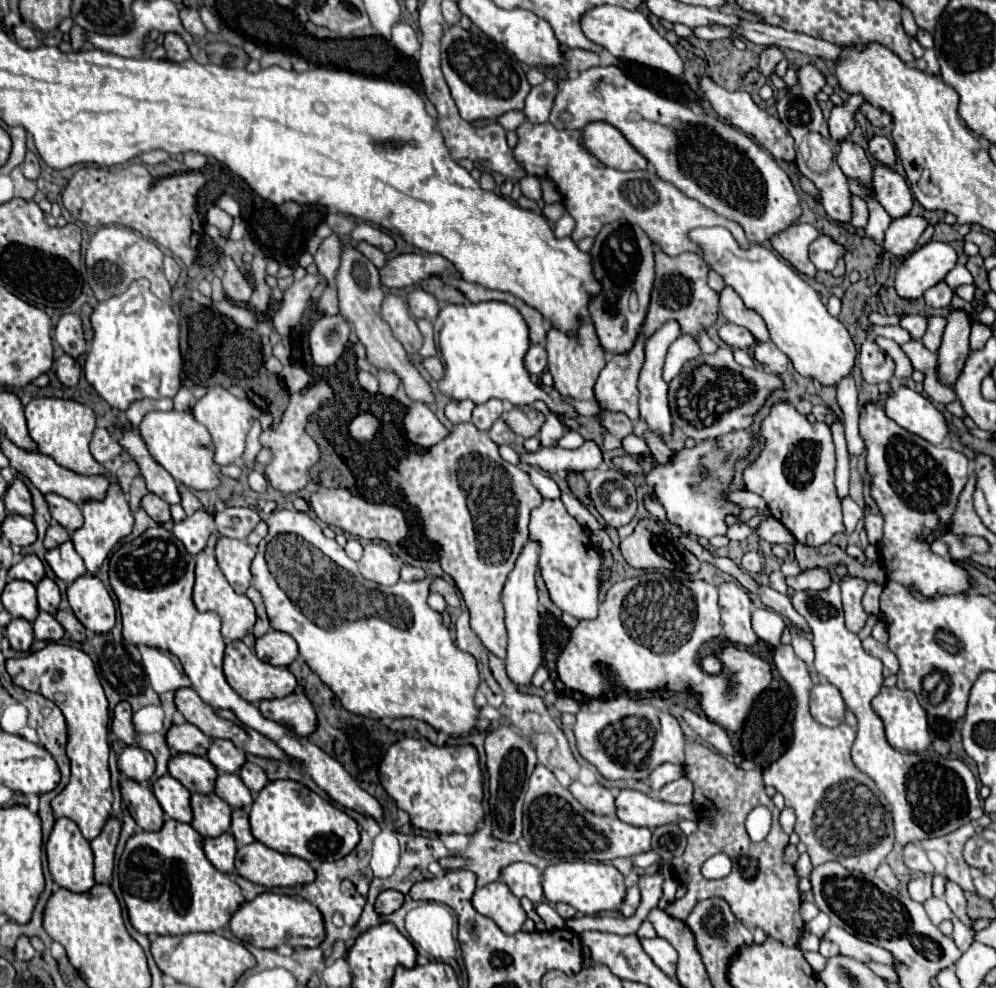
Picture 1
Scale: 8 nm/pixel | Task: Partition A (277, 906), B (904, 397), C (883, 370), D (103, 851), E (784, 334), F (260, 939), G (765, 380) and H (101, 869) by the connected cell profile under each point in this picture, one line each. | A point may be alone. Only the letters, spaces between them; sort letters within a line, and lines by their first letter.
A F
B
C
D H
E
G

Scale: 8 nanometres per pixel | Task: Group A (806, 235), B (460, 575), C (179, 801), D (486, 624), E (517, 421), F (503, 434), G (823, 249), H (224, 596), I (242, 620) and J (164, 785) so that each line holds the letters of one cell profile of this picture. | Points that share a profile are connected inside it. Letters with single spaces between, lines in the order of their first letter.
A
B D
C J
E
F
G
H I

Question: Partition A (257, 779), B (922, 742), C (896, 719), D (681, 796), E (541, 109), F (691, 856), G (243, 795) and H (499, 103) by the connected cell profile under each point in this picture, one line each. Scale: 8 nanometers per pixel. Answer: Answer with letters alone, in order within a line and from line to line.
A
B C
D
E
F
G
H

